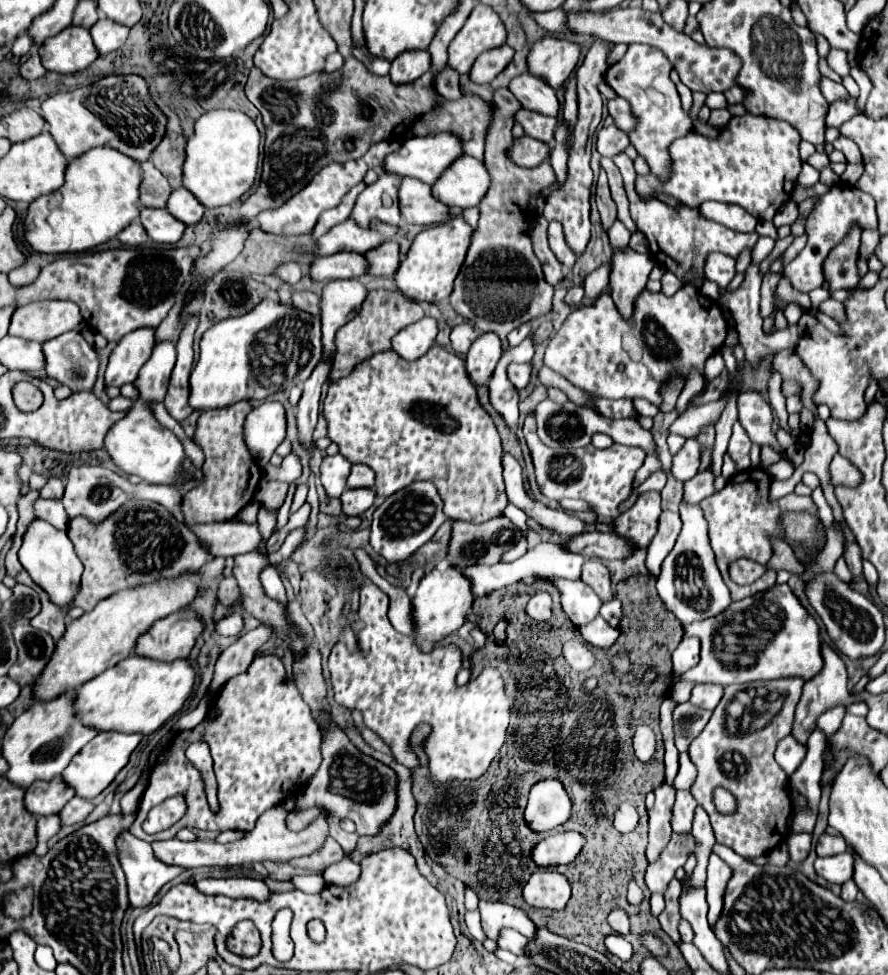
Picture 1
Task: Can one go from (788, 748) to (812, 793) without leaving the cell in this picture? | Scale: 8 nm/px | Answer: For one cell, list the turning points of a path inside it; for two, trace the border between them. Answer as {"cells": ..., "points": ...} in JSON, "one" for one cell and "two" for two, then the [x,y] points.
{"cells":"two","points":[[790,777],[793,775],[793,772],[797,770],[798,765],[801,765],[803,758],[805,758],[807,753],[807,747]]}

